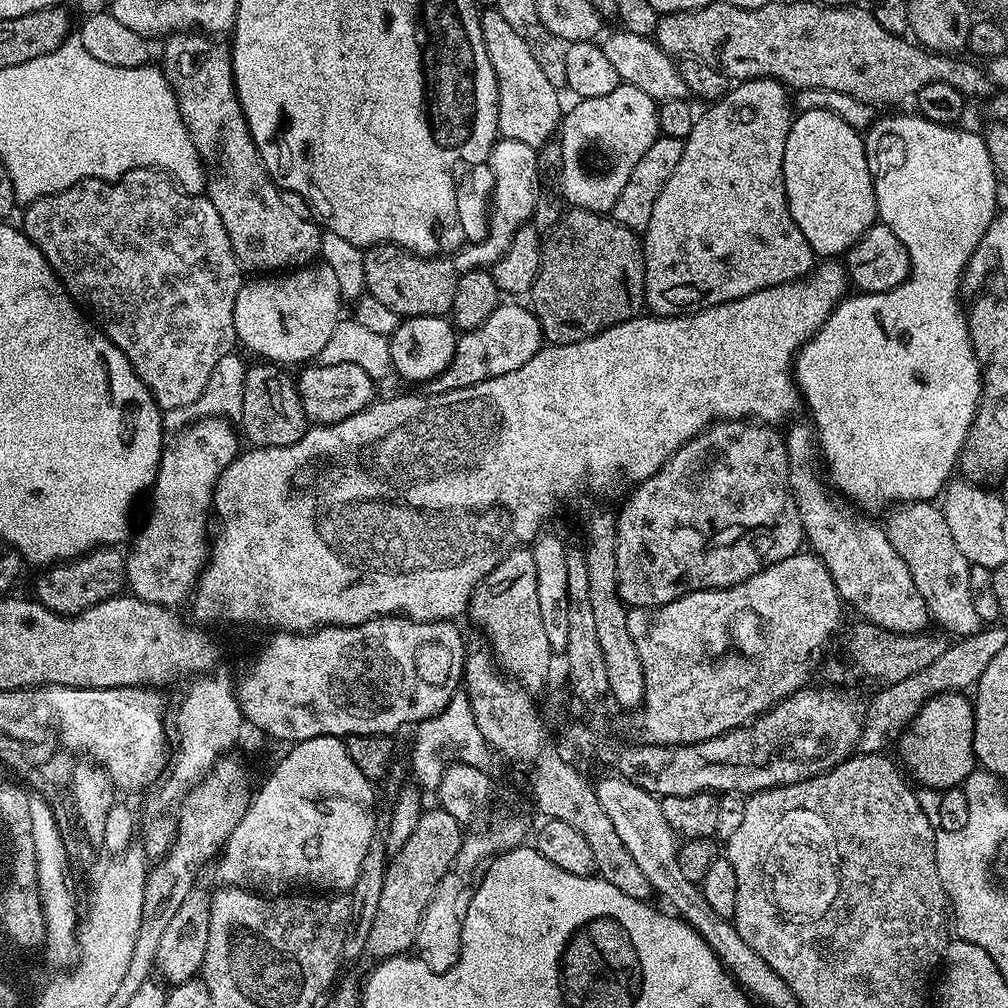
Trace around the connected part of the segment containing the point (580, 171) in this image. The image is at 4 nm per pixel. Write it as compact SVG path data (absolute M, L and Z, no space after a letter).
M621 83L614 90L610 90L610 94L602 94L602 98L590 98L589 100L580 100L572 109L567 109L566 115L563 117L562 123L558 129L558 139L562 146L562 174L560 175L560 187L562 195L572 208L585 208L591 212L602 212L605 214L611 213L614 202L618 202L618 194L622 194L623 187L630 180L630 174L634 174L634 166L638 166L638 162L642 158L642 154L646 154L646 150L650 150L650 146L656 140L657 136L661 135L660 127L658 126L658 118L656 117L657 101L650 98L650 94L645 94L644 91L638 90L638 86L630 86L629 84Z

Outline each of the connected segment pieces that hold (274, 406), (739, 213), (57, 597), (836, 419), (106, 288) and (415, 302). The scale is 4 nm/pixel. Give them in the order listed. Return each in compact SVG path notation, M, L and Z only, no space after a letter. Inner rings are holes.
M256 362L256 365L253 366L252 364L247 369L242 399L242 414L238 424L242 429L243 439L249 445L257 448L277 448L278 446L293 444L298 442L298 438L302 438L310 427L310 421L304 413L304 407L296 389L295 379L291 375L288 377L284 372L287 371L281 365L271 362Z
M761 78L758 80L741 80L735 86L729 87L727 94L721 100L709 103L703 113L697 115L694 126L684 141L682 159L678 166L674 166L674 174L662 186L658 198L654 202L654 210L650 214L648 228L642 234L644 250L644 303L649 313L657 316L687 316L689 312L700 312L703 308L725 304L738 298L746 298L746 294L754 294L758 290L766 290L770 286L788 284L792 280L799 280L813 271L814 253L810 242L802 235L802 230L794 222L788 209L786 186L784 185L784 151L786 138L790 134L790 126L794 119L793 109L790 107L790 92L779 80Z
M116 546L94 548L85 556L77 556L63 564L45 567L36 580L35 599L59 616L77 616L98 602L119 596L126 588L126 556Z
M919 114L911 115L881 115L873 120L871 128L864 136L864 149L876 195L876 214L879 223L890 226L890 230L898 234L898 242L908 247L910 275L908 279L900 283L899 288L889 292L866 292L855 294L856 296L849 295L841 300L836 309L828 315L820 330L800 347L794 361L796 386L800 390L806 408L808 404L809 410L812 411L810 420L814 425L818 452L823 463L824 460L828 463L827 479L839 495L847 498L857 509L868 514L876 514L872 512L878 511L879 508L884 510L889 506L914 500L932 502L943 493L944 485L953 479L957 471L960 452L964 449L964 439L970 430L973 418L976 417L976 408L980 404L982 395L982 369L972 349L972 340L968 337L968 318L965 309L960 309L960 292L962 293L962 281L964 272L968 268L968 260L998 215L996 206L998 177L994 170L994 162L990 162L990 150L986 150L986 142L979 131L977 133L967 132L964 126L939 124L930 122Z
M135 168L122 174L116 180L82 179L57 196L38 198L33 204L27 205L23 212L22 231L24 235L30 238L30 242L34 242L34 246L38 246L38 250L54 269L64 289L87 313L92 323L108 335L110 342L114 342L114 346L118 346L122 354L126 354L130 366L134 366L140 381L152 391L152 397L158 407L167 413L178 412L194 404L195 400L206 390L210 374L213 373L218 360L237 347L234 302L238 302L238 290L246 279L240 259L234 254L234 246L230 246L230 234L226 234L226 226L222 226L222 218L218 218L218 210L214 210L207 195L191 196L167 172L154 168Z
M373 244L365 251L367 295L378 298L389 310L394 310L402 318L409 316L443 316L447 317L452 310L456 277L458 275L451 259L439 256L417 256L399 248L396 244Z

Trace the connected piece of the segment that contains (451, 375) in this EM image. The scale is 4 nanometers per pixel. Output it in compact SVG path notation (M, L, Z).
M501 302L494 314L482 322L474 330L463 333L456 341L454 358L448 369L431 381L433 393L449 392L455 388L474 386L478 382L486 382L490 378L498 378L502 374L510 374L510 370L518 370L518 366L526 366L534 354L538 354L545 343L538 318L531 307L520 305L520 302Z

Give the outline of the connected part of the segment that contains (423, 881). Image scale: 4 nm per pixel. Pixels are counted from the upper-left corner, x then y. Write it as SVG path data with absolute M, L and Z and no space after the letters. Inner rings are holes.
M439 806L431 808L421 812L414 834L410 834L402 850L391 853L388 861L386 882L382 882L382 895L379 896L378 910L374 914L374 922L370 926L370 934L366 941L367 955L376 956L377 961L387 960L389 956L403 956L415 945L422 914L432 900L432 895L445 883L444 875L453 871L460 853L460 847L466 835L465 829L454 818L454 814L446 814L446 810Z

